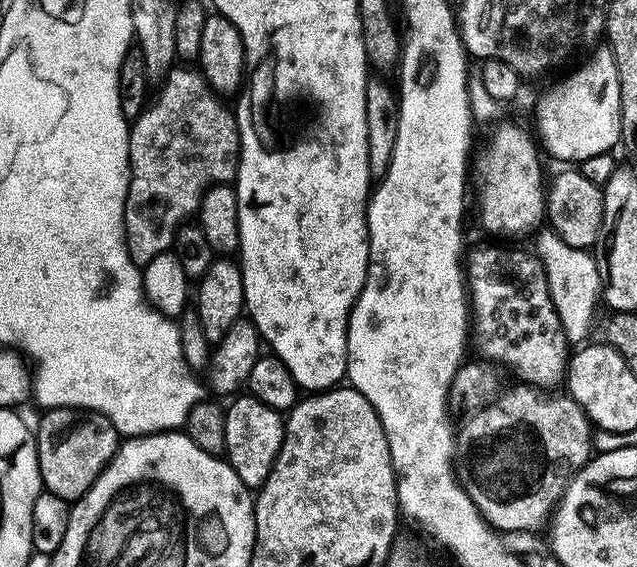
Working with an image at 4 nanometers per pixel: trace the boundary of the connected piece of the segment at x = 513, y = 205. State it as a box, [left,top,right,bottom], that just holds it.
[472,123,546,235]

